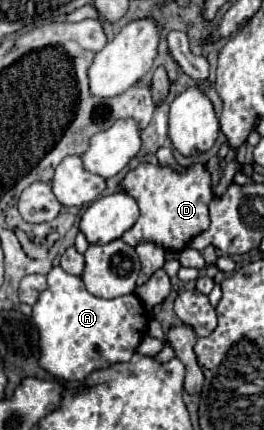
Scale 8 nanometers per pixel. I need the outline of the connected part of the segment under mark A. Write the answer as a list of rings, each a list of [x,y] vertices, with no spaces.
[[[59,265],[47,273],[47,291],[33,305],[33,321],[39,329],[41,367],[63,381],[85,381],[93,371],[127,363],[147,329],[147,311],[135,293],[101,299],[85,289],[81,277],[65,273]]]

